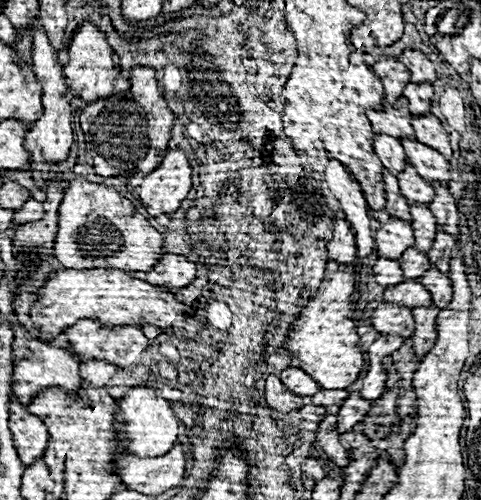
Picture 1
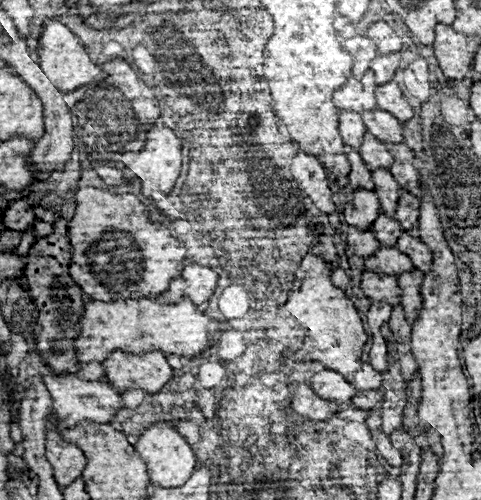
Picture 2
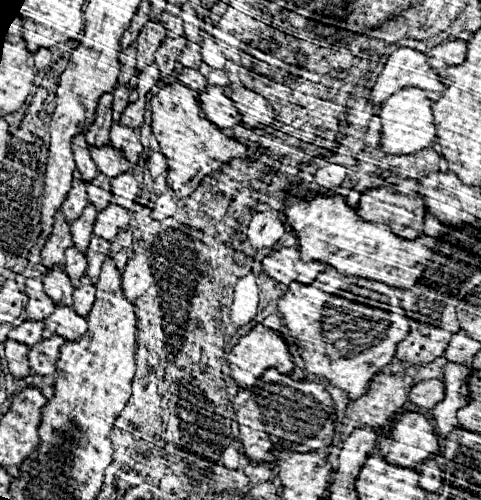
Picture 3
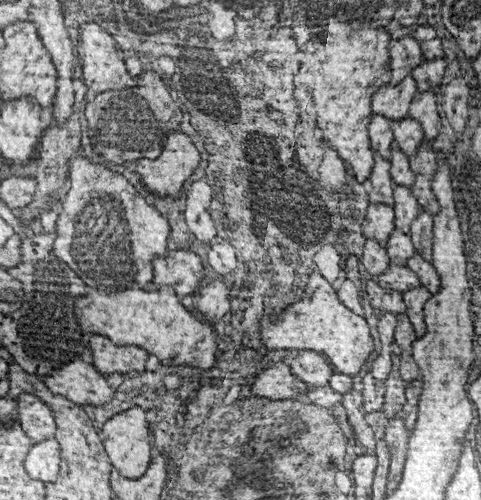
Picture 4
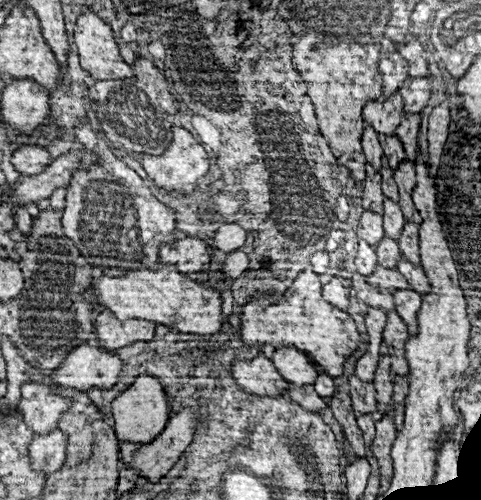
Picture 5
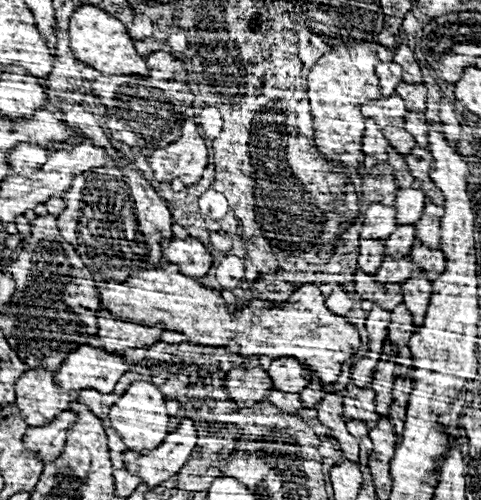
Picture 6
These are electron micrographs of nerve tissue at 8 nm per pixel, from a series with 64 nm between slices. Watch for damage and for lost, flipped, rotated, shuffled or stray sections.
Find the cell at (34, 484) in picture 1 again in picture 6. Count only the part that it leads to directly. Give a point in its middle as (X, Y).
(49, 441)

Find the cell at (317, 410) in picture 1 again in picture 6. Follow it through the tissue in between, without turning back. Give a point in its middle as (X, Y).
(289, 402)

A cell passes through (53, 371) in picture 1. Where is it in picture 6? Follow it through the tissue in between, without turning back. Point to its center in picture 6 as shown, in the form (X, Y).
(88, 367)

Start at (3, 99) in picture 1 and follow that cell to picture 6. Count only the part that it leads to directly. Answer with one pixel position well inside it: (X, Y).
(13, 38)

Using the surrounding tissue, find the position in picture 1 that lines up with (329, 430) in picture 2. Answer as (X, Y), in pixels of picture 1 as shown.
(283, 420)

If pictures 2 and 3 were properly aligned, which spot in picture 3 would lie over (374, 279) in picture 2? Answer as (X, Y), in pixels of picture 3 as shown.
(127, 146)

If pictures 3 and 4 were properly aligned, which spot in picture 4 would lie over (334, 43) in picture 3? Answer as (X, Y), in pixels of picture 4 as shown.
(226, 485)

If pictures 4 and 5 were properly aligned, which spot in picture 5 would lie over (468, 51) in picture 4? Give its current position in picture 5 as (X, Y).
(455, 71)

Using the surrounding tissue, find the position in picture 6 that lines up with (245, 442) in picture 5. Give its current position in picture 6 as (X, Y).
(231, 452)

